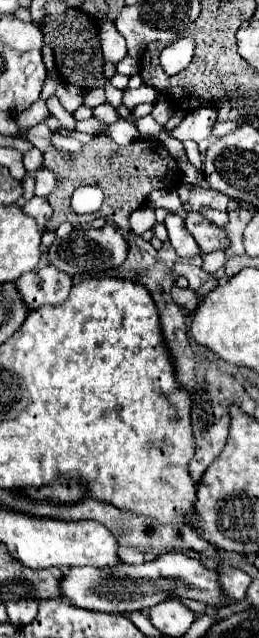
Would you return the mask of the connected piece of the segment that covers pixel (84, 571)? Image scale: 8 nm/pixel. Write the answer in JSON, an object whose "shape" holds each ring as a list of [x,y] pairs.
{"shape":[[[161,554],[153,562],[143,562],[139,566],[119,562],[119,566],[111,566],[111,570],[95,570],[93,566],[73,566],[61,578],[61,596],[77,608],[109,614],[149,610],[155,604],[171,598],[193,598],[213,606],[225,604],[217,572],[205,568],[199,560],[193,560],[185,554]]]}

